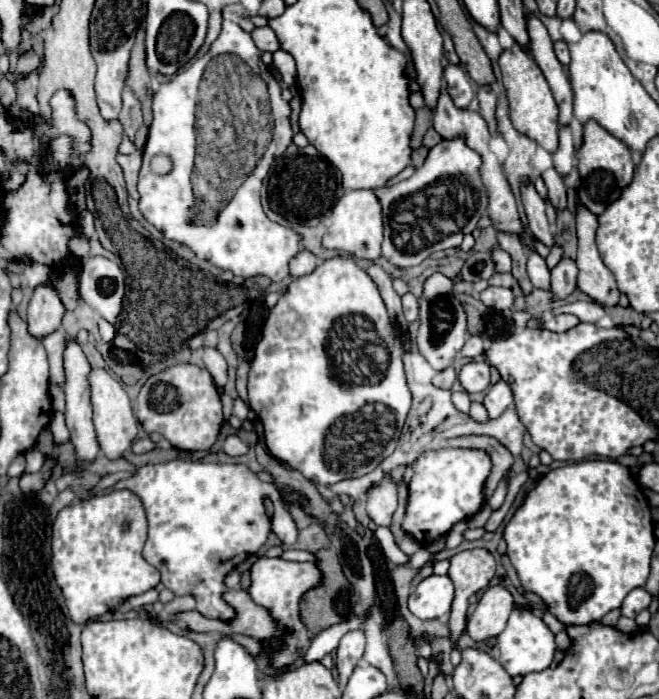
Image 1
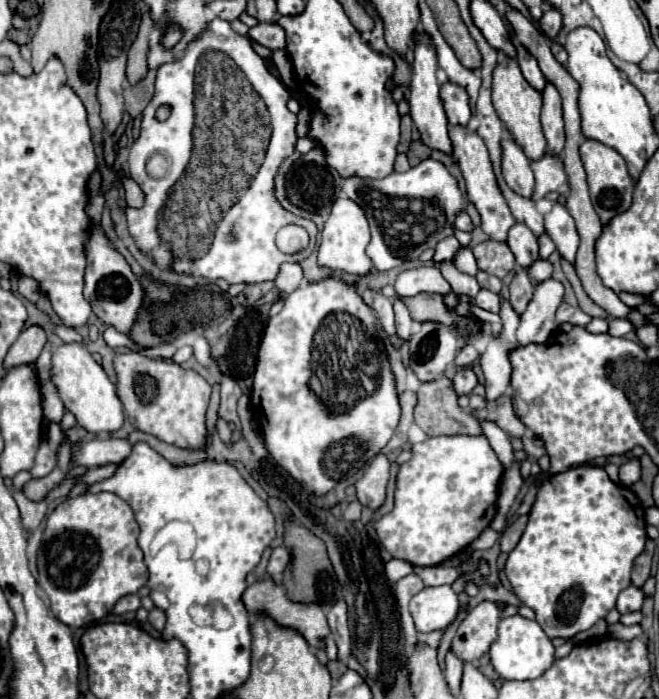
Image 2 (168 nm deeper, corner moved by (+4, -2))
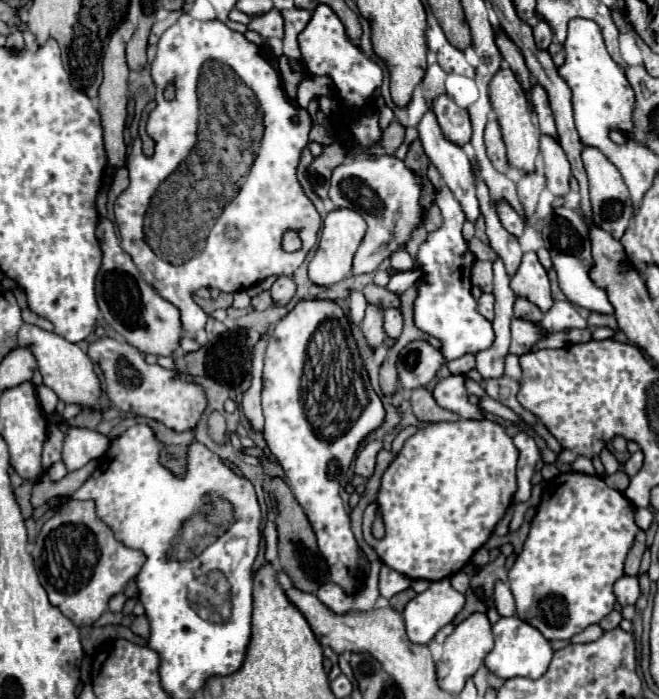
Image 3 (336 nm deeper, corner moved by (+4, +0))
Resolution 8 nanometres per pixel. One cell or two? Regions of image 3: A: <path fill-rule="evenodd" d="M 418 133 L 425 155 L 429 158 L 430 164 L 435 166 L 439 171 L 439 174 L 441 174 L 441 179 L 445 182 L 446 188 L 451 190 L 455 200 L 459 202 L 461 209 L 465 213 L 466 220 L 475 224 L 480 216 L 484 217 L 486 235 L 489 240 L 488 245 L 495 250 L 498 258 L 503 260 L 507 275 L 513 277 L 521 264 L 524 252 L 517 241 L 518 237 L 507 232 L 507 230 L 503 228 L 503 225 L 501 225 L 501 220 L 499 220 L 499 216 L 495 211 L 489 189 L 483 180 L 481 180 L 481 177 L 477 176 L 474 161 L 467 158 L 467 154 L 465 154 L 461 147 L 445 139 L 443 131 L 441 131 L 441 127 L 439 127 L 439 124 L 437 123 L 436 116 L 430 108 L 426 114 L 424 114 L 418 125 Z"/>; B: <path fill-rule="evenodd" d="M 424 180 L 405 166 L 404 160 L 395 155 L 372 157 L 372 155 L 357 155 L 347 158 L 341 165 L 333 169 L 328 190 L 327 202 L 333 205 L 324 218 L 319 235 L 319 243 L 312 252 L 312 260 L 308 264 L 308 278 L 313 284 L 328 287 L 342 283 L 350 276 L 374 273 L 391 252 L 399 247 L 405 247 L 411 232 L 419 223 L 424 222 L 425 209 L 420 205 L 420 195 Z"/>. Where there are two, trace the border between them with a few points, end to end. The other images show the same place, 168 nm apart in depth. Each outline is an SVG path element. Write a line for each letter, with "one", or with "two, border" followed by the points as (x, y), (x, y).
A: two, border (477, 176), (475, 178), (475, 195), (481, 215)
B: two, border (331, 208), (346, 207), (352, 209), (366, 224), (366, 230), (352, 257), (351, 275)

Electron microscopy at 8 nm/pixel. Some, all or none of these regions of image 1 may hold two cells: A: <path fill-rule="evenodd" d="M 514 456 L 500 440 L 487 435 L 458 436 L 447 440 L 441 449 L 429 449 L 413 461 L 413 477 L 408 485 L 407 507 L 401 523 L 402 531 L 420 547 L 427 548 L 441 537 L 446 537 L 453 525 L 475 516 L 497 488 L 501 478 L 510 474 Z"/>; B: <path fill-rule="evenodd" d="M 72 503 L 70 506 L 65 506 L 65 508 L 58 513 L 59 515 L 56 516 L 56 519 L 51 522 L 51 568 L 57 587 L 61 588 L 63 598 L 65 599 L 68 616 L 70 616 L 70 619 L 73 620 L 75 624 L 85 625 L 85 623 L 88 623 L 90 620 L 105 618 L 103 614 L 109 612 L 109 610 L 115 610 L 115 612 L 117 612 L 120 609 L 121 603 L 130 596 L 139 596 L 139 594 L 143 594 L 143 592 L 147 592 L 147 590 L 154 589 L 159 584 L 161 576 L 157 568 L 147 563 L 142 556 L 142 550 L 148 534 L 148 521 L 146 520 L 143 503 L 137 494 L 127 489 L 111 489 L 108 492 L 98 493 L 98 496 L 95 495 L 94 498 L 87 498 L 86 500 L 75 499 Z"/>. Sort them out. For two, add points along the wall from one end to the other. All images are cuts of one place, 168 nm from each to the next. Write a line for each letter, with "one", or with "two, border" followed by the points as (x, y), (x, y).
A: two, border (445, 446), (481, 448), (488, 454), (492, 466), (485, 481), (483, 491), (486, 498)
B: one

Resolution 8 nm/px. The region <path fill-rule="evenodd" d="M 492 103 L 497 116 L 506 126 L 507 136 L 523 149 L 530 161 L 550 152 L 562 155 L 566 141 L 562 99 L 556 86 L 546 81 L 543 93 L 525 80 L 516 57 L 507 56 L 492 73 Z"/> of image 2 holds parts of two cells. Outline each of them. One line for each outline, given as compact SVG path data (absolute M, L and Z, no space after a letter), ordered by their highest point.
M507 56L503 62L495 66L492 73L492 103L497 116L506 126L507 136L514 139L530 161L539 160L549 152L540 120L543 94L539 90L534 90L525 80L516 57Z
M546 81L543 89L543 108L540 115L548 151L562 155L566 141L562 99L556 86Z

